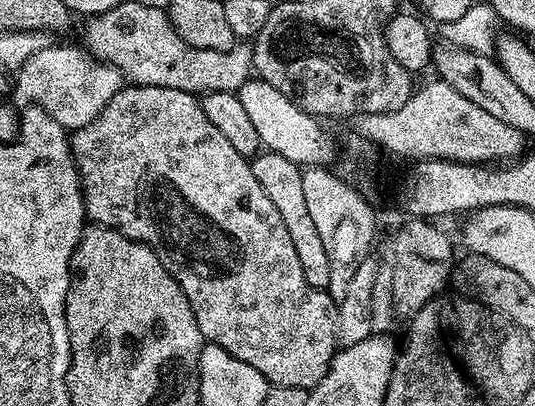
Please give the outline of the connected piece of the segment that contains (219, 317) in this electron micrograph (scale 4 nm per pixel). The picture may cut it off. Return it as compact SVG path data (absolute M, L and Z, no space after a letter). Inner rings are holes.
M136 85L122 86L119 93L115 93L115 97L111 97L111 101L107 101L107 105L103 105L103 113L99 113L99 117L95 117L95 121L91 121L89 125L83 125L83 129L72 132L71 146L73 149L73 159L77 162L77 172L81 178L81 192L85 194L85 210L88 218L94 224L110 227L119 233L123 233L129 239L134 239L140 243L146 243L148 247L156 249L159 261L163 261L163 269L167 269L167 273L171 273L171 277L175 277L175 281L183 289L183 293L187 297L187 301L191 301L191 309L195 313L195 321L201 330L202 340L214 343L223 348L227 353L231 353L231 357L239 357L239 361L247 361L247 365L251 365L251 369L259 369L259 373L263 373L263 377L274 387L291 386L302 387L304 389L312 389L327 372L329 372L329 364L333 362L335 348L338 346L337 341L337 304L333 298L329 296L328 290L320 287L312 287L307 281L307 277L303 277L303 268L299 266L299 257L295 254L295 244L291 241L291 236L287 233L287 225L283 225L283 217L279 217L279 209L275 209L275 205L271 205L267 193L263 193L263 185L259 185L259 181L255 181L255 173L253 172L253 164L246 156L241 155L227 142L227 137L223 137L223 133L219 133L219 129L215 129L215 125L211 125L211 120L204 115L201 108L201 100L192 91L184 91L183 89L167 89L166 87L139 87Z

